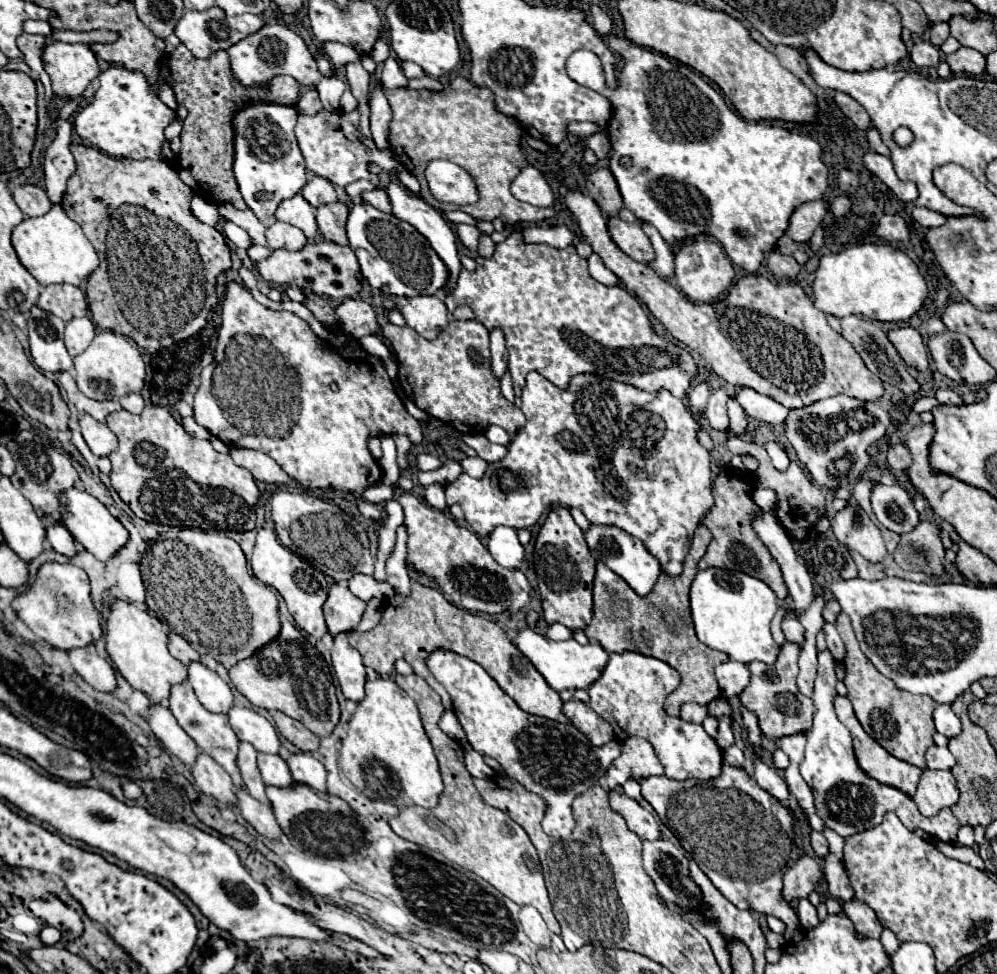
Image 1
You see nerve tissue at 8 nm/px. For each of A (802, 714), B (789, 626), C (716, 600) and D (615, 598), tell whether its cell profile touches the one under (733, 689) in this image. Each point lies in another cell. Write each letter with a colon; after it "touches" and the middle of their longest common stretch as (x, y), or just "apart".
A: touches (747, 681)
B: apart
C: touches (738, 661)
D: touches (715, 677)

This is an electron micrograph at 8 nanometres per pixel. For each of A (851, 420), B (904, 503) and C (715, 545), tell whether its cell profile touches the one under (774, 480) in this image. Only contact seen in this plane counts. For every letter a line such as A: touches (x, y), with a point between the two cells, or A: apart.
A: touches (814, 482)
B: apart
C: touches (753, 478)

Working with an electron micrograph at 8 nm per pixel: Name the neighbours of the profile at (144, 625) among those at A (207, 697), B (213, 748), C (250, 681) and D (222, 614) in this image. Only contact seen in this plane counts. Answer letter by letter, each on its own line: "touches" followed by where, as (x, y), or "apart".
A: touches (186, 672)
B: touches (172, 686)
C: apart
D: touches (158, 617)

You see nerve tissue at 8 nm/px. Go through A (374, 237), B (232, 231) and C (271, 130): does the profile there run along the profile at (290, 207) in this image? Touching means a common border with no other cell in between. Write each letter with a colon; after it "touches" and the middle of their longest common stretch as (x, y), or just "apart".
A: apart
B: apart
C: touches (282, 201)

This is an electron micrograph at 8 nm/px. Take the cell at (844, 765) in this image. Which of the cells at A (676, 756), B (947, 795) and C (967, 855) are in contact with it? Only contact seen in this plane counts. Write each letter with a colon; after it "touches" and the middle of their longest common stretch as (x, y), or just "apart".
A: apart
B: touches (923, 813)
C: touches (945, 841)

